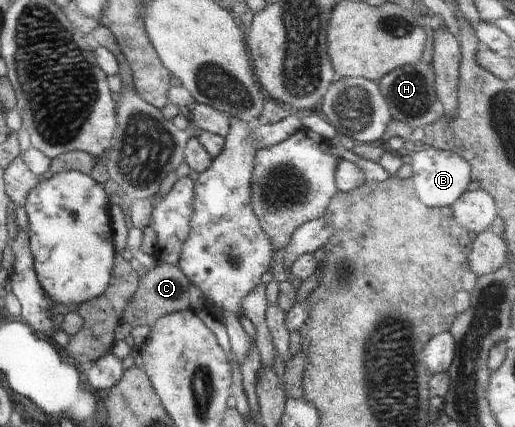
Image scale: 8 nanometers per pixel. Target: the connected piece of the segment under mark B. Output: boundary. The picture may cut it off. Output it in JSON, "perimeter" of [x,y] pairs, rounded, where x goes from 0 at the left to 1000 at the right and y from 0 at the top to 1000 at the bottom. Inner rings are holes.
{"perimeter":[[[833,342],[804,356],[792,377],[800,386],[796,417],[810,433],[810,457],[817,457],[817,468],[833,478],[833,485],[878,482],[880,473],[907,447],[907,438],[917,424],[911,379],[899,365],[876,354],[850,351]]]}

